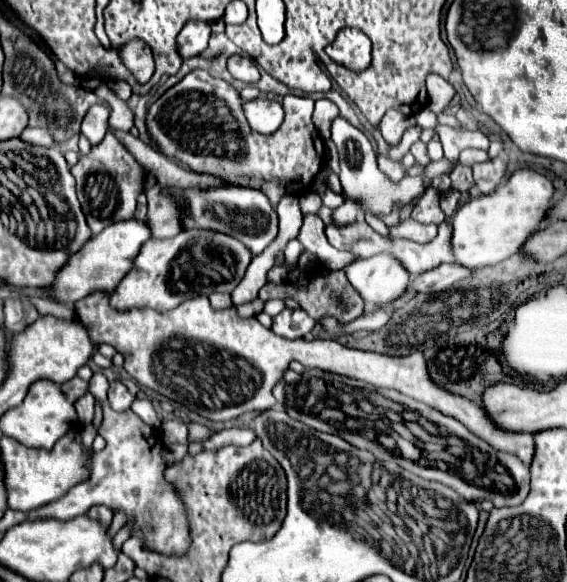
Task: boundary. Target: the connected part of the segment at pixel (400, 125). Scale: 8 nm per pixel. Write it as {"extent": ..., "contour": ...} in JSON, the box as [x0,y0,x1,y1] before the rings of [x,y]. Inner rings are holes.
{"extent":[386,111,416,145],"contour":[[[400,111],[386,113],[386,143],[398,145],[402,133],[411,126],[416,125],[415,117],[406,117]]]}

